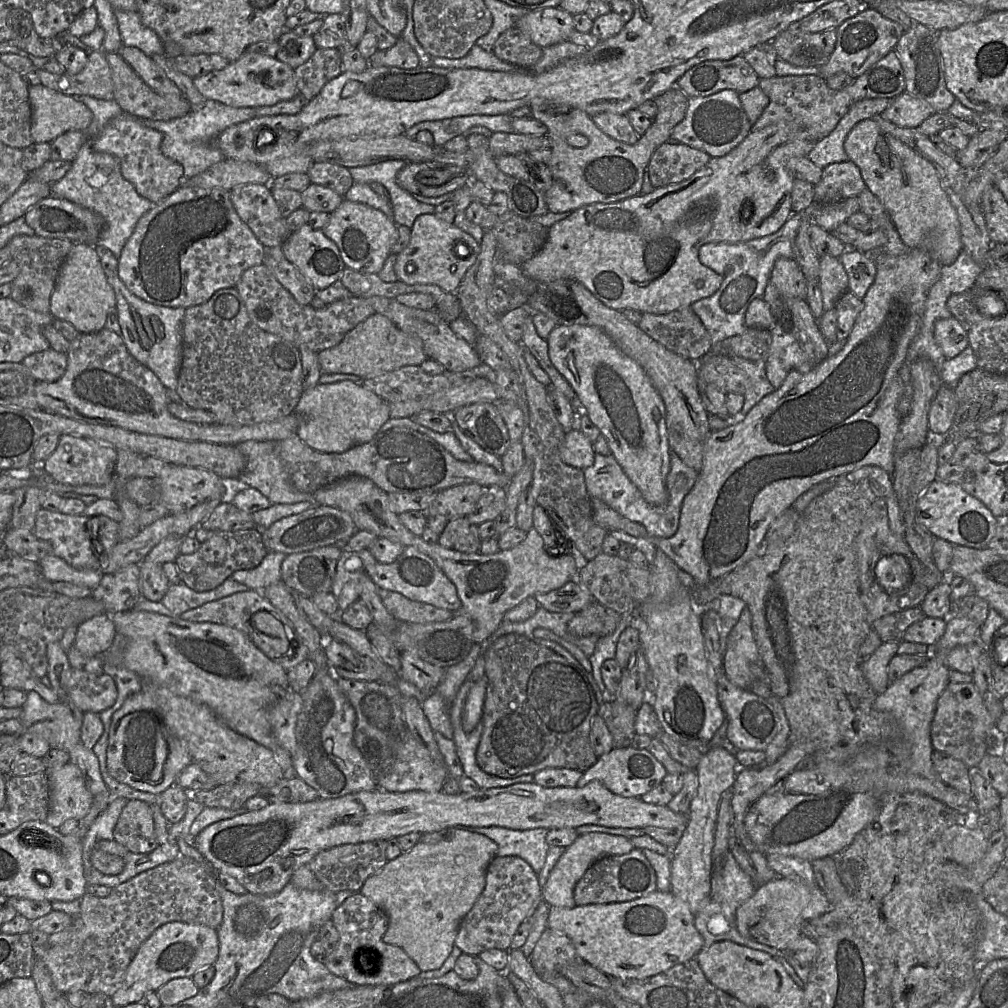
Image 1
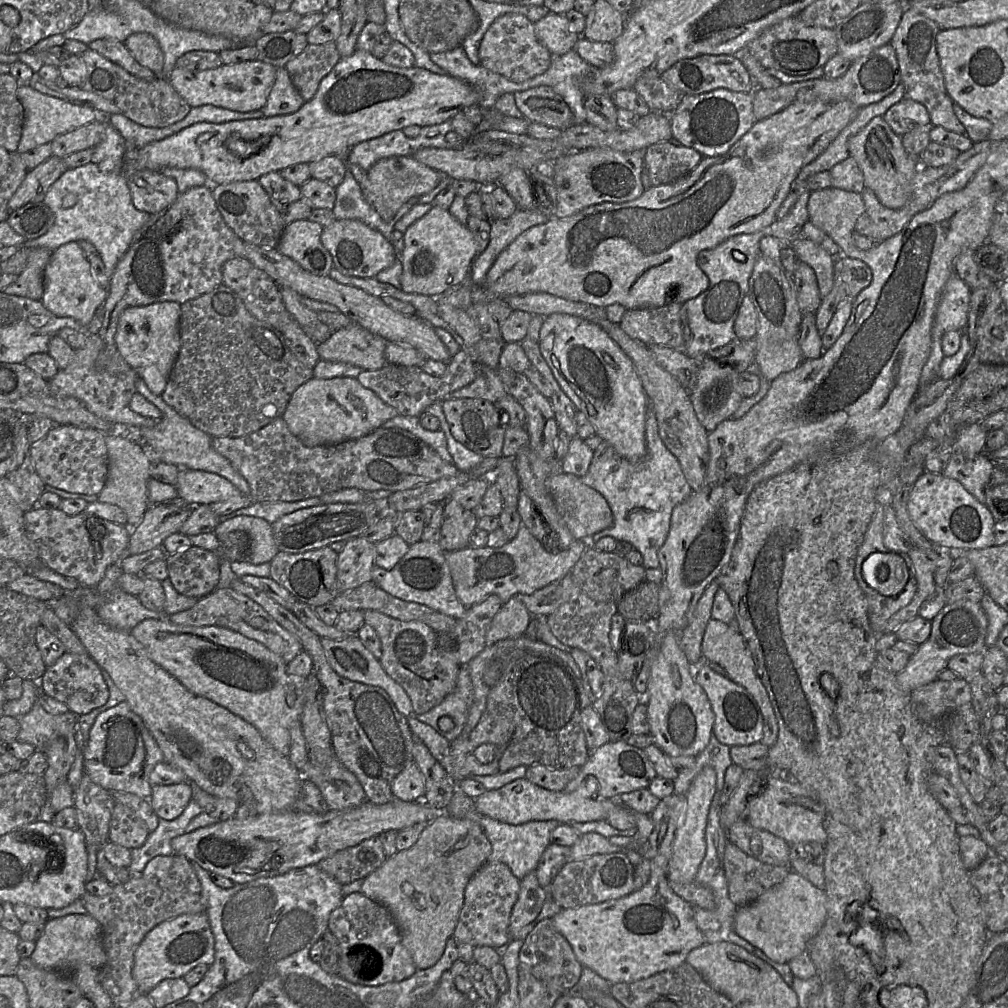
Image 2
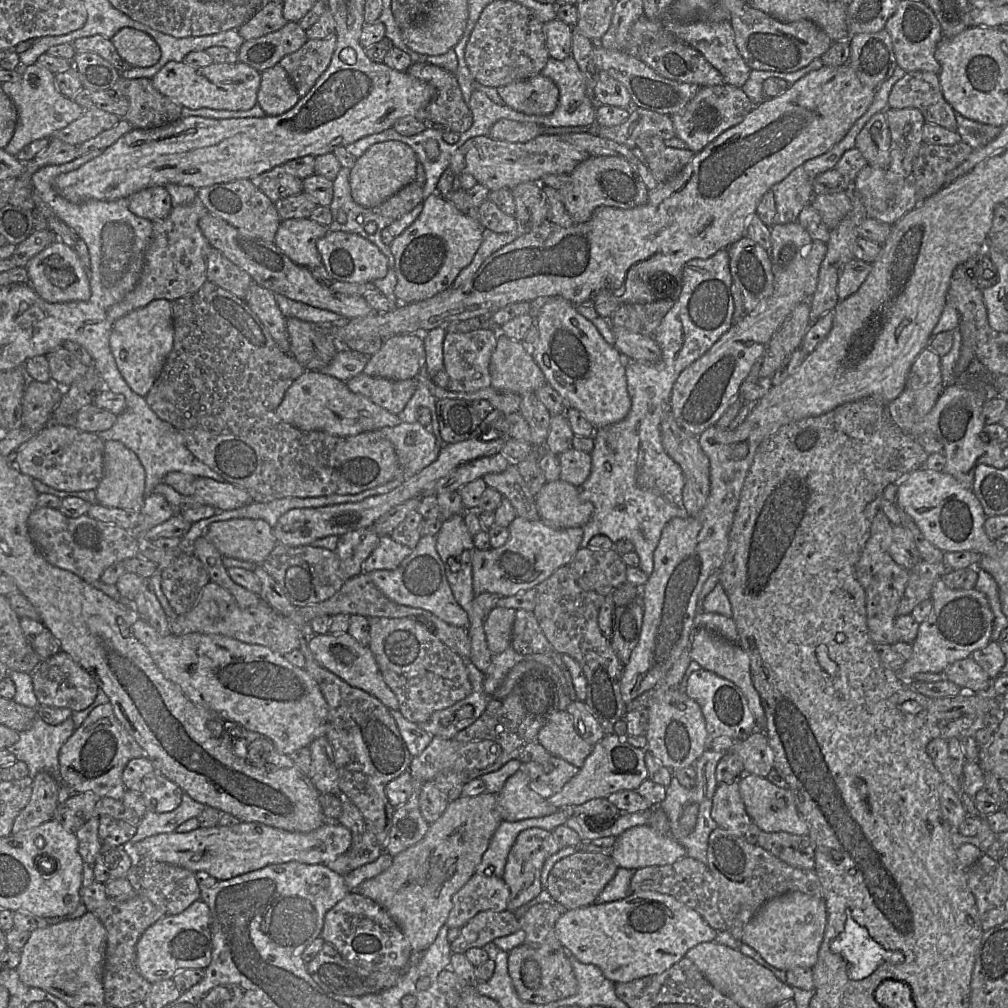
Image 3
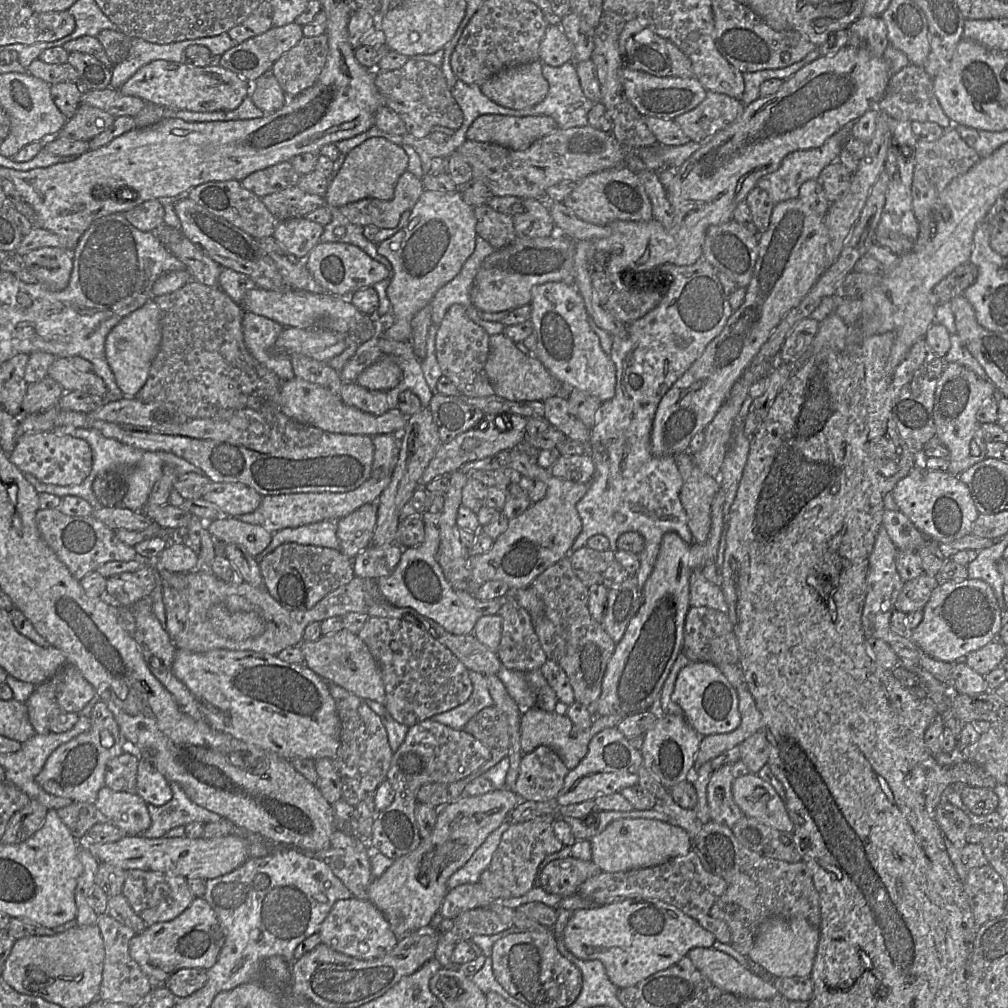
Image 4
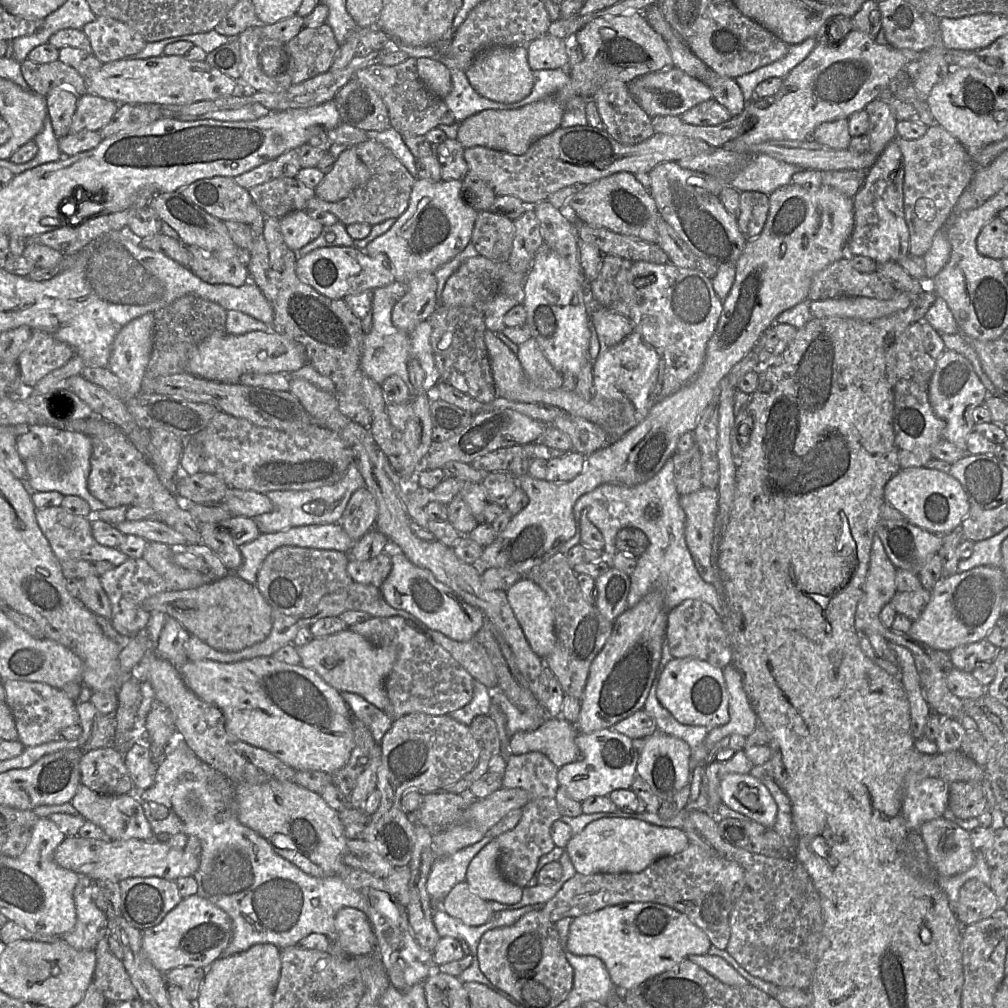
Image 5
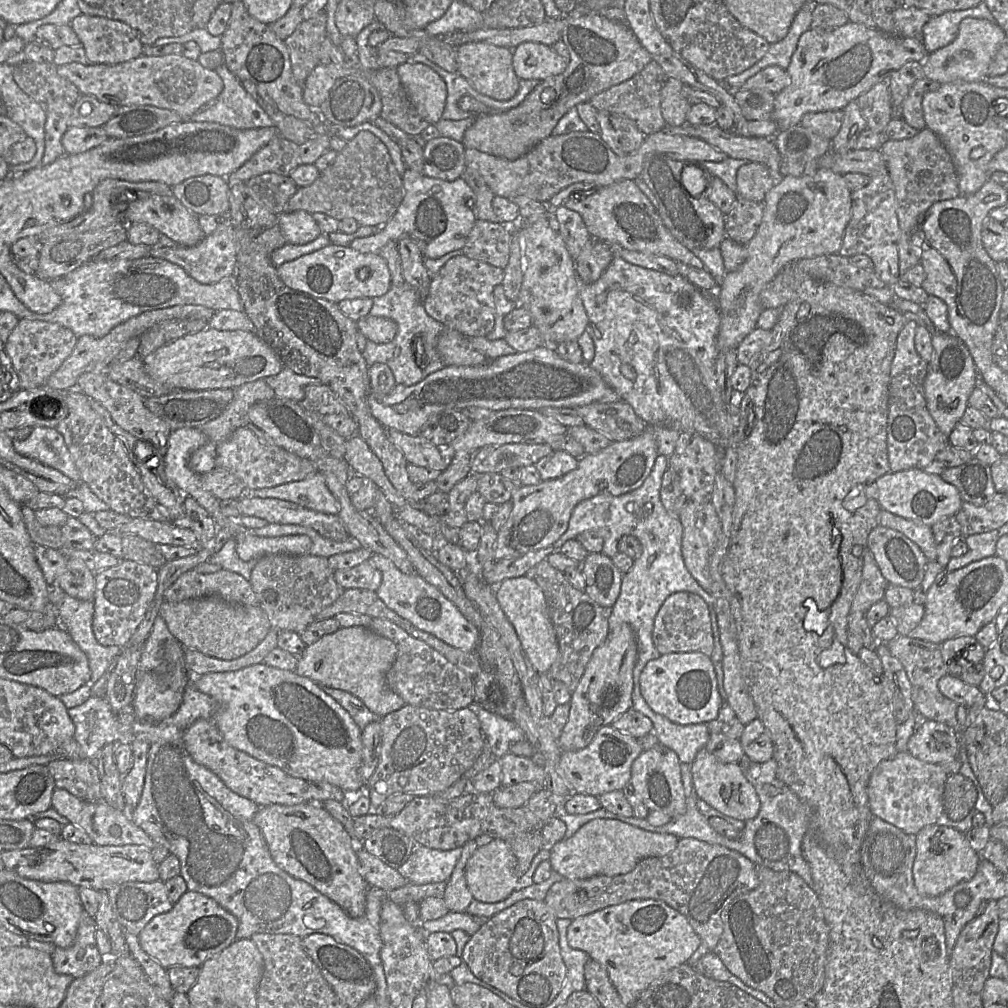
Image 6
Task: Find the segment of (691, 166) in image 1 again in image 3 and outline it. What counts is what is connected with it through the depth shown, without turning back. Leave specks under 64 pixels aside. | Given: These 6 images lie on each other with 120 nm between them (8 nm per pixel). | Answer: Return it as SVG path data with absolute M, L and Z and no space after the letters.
M657 136L638 138L636 147L643 153L648 169L659 183L676 176L695 154L689 149L667 147Z

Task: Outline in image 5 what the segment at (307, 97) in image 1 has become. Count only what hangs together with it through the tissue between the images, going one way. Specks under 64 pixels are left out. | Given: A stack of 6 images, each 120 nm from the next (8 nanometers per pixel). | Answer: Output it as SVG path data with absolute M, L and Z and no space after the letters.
M326 23L317 28L304 27L286 45L293 61L292 85L328 72L339 50L333 31Z

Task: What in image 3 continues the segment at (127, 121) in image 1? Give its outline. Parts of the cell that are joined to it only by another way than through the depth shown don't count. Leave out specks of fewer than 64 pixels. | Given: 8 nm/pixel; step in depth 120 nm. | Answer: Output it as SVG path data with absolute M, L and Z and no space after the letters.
M165 186L142 189L129 198L129 210L138 217L157 222L173 209L171 196Z

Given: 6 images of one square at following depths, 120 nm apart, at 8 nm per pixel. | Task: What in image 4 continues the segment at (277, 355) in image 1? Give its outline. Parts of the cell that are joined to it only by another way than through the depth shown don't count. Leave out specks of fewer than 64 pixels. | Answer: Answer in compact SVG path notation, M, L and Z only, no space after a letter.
M191 280L177 291L154 298L160 310L162 339L153 360L148 379L137 393L144 403L173 402L190 419L227 419L234 411L246 408L247 398L259 389L280 389L283 381L262 365L248 350L244 342L242 319L245 311L219 286L207 286Z

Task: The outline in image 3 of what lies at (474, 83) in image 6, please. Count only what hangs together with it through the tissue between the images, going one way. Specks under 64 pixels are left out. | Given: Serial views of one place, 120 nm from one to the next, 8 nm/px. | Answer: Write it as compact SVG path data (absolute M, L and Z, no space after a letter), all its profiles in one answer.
M542 73L524 81L500 86L497 91L507 106L528 115L550 114L559 101L557 85Z

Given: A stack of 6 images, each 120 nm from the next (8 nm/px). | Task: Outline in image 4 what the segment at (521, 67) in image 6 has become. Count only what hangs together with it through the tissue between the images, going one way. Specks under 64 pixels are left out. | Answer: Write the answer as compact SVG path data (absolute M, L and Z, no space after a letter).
M548 25L539 48L539 60L550 66L573 61L573 46L561 25Z

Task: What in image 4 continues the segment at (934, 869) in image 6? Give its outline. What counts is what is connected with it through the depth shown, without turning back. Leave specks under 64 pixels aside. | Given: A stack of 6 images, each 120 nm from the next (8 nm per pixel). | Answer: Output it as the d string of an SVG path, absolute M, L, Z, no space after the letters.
M942 801L935 812L935 820L944 836L956 848L966 844L966 834L972 826L968 816L958 807L947 801Z

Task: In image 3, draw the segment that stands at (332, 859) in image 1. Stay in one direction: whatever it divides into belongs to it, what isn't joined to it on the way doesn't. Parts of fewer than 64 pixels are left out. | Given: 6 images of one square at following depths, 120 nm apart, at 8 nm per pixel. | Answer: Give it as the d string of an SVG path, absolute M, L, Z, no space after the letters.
M366 825L362 837L357 844L352 845L347 853L339 855L336 859L324 864L329 869L344 877L353 870L374 862L382 852L376 835L373 830Z

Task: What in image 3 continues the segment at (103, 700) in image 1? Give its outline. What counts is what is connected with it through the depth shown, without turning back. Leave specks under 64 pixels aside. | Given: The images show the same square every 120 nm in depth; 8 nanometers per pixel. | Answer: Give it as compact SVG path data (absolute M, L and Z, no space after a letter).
M63 651L43 660L31 676L39 706L66 708L73 712L80 712L95 701L99 691L94 678Z

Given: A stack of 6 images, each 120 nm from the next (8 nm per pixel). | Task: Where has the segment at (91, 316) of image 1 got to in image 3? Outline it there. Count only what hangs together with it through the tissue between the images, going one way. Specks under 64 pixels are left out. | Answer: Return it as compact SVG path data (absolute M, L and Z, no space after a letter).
M56 240L39 254L34 256L25 266L29 284L37 294L50 303L66 303L87 301L91 296L91 288L87 269L84 267L74 248Z

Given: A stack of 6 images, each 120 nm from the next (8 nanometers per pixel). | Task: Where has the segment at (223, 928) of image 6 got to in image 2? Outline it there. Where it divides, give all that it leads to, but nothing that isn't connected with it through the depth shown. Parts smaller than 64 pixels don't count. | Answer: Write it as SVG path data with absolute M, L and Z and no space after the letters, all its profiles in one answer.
M206 912L183 914L166 920L150 930L139 944L132 976L140 991L147 994L161 981L182 978L198 965L210 966L215 960L215 939Z

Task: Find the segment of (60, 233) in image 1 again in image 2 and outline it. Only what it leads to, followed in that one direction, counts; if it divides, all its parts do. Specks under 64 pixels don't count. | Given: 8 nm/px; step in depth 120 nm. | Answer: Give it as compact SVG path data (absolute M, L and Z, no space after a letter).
M33 202L9 211L6 221L15 232L26 240L32 240L44 235L51 228L55 216L45 203Z

